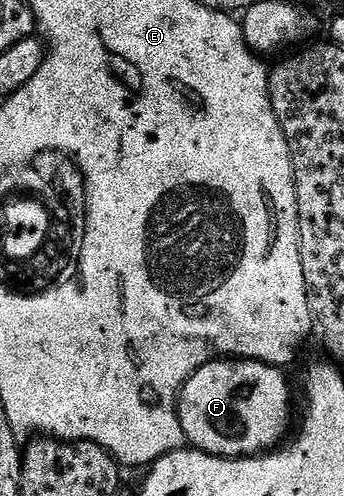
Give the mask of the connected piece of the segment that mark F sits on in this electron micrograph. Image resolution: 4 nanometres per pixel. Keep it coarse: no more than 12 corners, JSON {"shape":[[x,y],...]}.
{"shape":[[217,360],[178,403],[187,445],[251,458],[289,437],[281,367]]}

